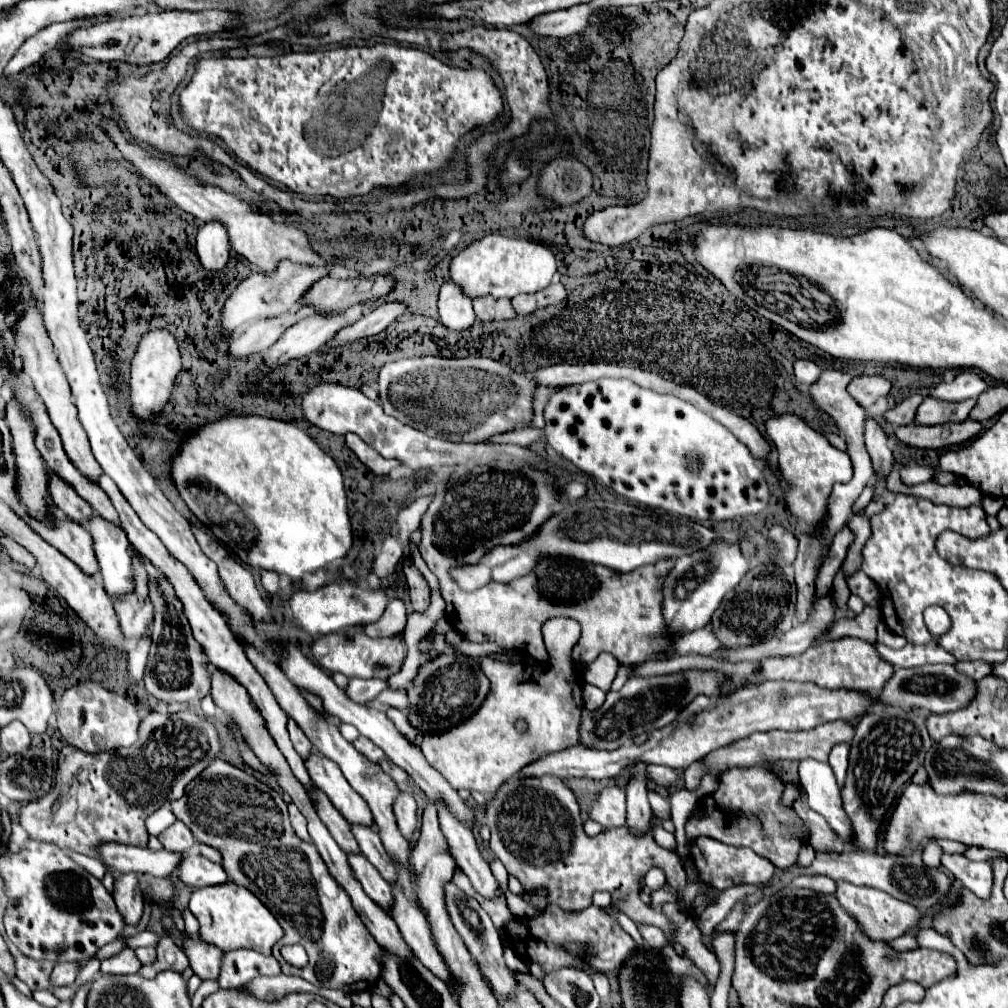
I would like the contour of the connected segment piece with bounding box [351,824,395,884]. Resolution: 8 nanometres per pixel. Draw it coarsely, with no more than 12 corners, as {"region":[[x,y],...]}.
{"region":[[351,824],[361,852],[383,874],[395,882],[395,866],[383,850],[373,828]]}

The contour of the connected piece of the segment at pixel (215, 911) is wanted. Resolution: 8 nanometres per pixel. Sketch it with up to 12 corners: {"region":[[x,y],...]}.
{"region":[[235,882],[191,894],[201,938],[271,954],[283,928]]}

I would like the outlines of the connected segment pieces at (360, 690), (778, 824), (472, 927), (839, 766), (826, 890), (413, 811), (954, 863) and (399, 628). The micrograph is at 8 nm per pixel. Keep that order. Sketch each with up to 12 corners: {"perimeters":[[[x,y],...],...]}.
{"perimeters":[[[353,678],[347,694],[355,702],[371,702],[387,688],[379,680]],[[763,766],[727,770],[687,838],[797,862],[803,828]],[[451,880],[451,922],[499,1004],[519,984],[489,914]],[[835,746],[829,764],[843,788],[849,746]],[[803,876],[799,888],[833,894],[837,882],[827,876]],[[407,790],[393,804],[401,834],[417,828],[417,802]],[[943,854],[947,868],[965,888],[991,896],[993,864],[961,854]],[[391,600],[383,618],[365,624],[371,638],[393,638],[407,622],[403,602]]]}

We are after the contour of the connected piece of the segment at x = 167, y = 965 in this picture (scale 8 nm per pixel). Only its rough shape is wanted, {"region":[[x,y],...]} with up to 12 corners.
{"region":[[165,936],[157,946],[157,960],[141,966],[143,978],[161,970],[183,972],[189,962],[183,950]]}

